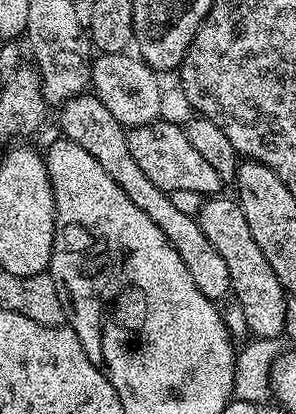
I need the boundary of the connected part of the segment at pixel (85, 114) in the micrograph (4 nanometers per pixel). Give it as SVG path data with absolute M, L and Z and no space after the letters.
M92 93L69 99L59 111L63 138L82 145L82 149L86 149L90 157L94 157L94 161L98 161L98 165L102 165L102 169L106 169L106 173L110 173L110 177L118 181L130 201L134 201L134 205L138 205L138 209L142 209L142 213L146 213L146 217L150 217L150 221L154 221L154 225L158 225L158 229L166 233L166 241L170 241L170 245L178 249L178 257L186 261L186 269L190 269L194 285L198 285L198 289L202 289L202 293L206 293L206 297L213 301L219 301L229 294L232 286L226 261L222 261L222 256L214 249L214 245L210 245L206 233L202 233L199 218L174 209L174 201L170 201L168 192L158 189L158 185L154 185L154 181L150 181L150 177L146 177L146 173L138 169L138 164L130 153L128 131L116 120L114 113L110 113L110 109L106 109L106 105L102 105L102 101Z

